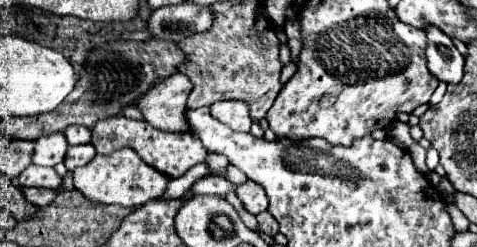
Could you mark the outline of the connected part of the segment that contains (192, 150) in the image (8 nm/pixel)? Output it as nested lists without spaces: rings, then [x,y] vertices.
[[[123,115],[119,117],[107,117],[103,121],[99,121],[95,127],[93,127],[93,139],[91,143],[95,145],[97,153],[101,155],[111,155],[113,151],[117,149],[123,149],[123,147],[131,147],[139,153],[139,157],[163,171],[165,175],[169,177],[181,177],[187,169],[191,169],[193,165],[205,161],[207,157],[207,151],[203,147],[203,143],[193,135],[193,133],[169,133],[169,131],[159,131],[151,125],[147,125],[145,121],[135,121],[135,119],[127,119]]]

